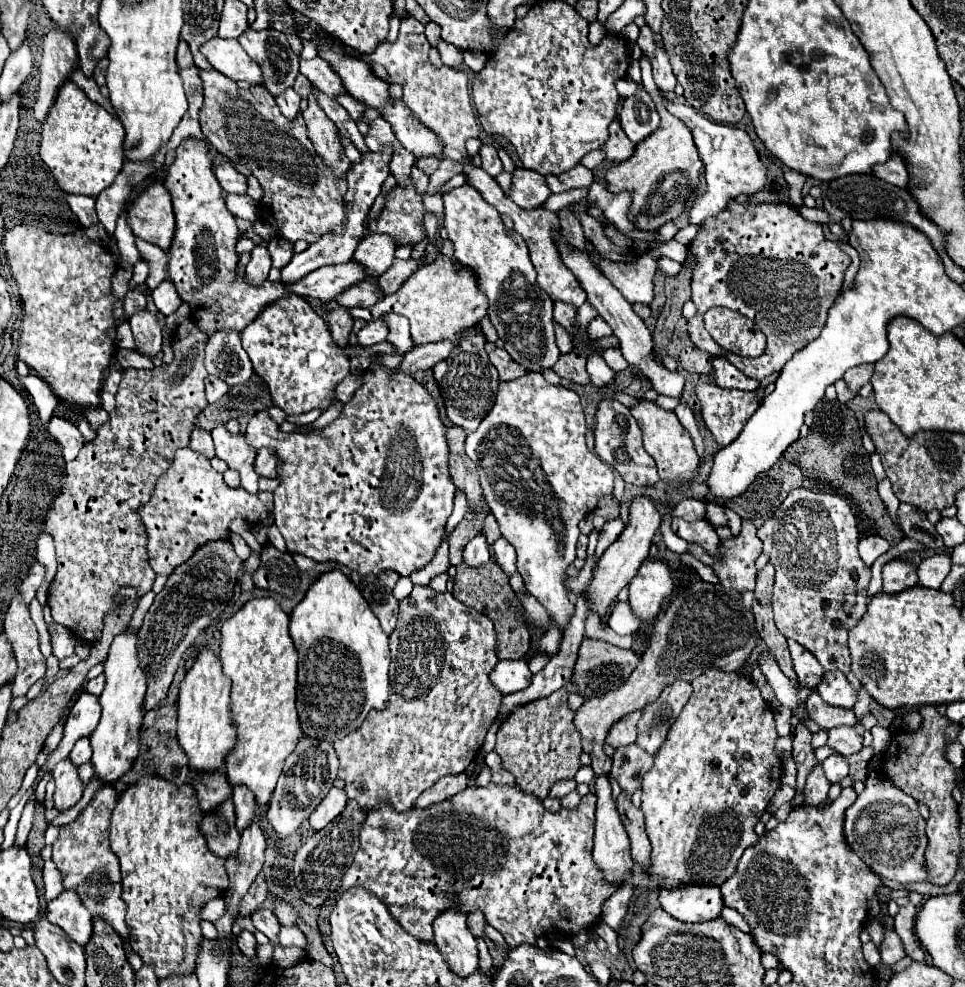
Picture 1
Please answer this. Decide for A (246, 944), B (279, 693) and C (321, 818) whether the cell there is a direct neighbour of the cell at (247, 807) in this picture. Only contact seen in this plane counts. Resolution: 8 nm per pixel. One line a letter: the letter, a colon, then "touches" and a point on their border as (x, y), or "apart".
A: apart
B: touches (247, 788)
C: apart

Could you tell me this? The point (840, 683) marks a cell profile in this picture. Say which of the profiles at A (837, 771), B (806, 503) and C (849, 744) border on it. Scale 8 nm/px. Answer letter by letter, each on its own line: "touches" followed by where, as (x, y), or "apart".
A: apart
B: touches (836, 670)
C: apart

